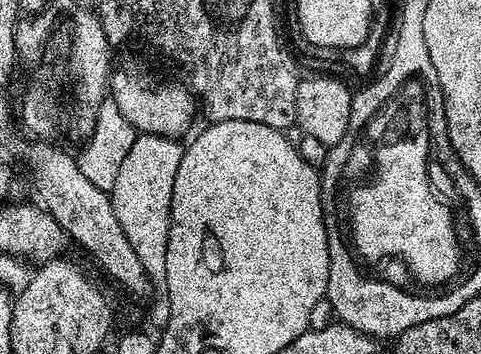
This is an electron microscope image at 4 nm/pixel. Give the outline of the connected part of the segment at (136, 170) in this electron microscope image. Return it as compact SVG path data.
M147 132L136 137L127 153L111 191L115 218L127 238L132 252L139 256L150 277L165 275L169 228L173 224L173 191L175 178L179 174L179 162L183 153L182 145L172 136L157 136Z

